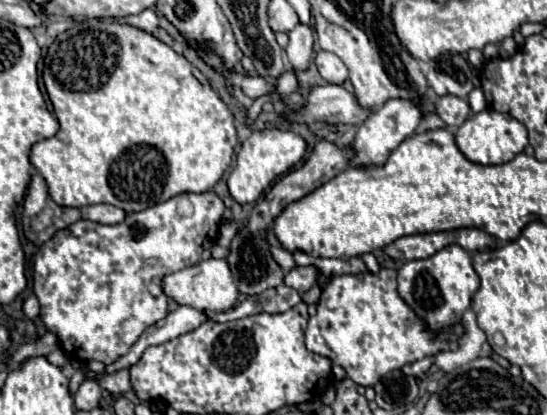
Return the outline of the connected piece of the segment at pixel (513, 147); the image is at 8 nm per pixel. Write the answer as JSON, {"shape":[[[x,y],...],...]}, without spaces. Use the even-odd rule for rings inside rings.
{"shape":[[[488,107],[482,113],[472,115],[470,119],[466,119],[458,127],[456,145],[474,163],[480,163],[480,165],[502,165],[502,163],[512,161],[518,153],[524,151],[524,147],[528,145],[528,131],[520,121],[512,119],[506,113],[498,113],[498,111]]]}

